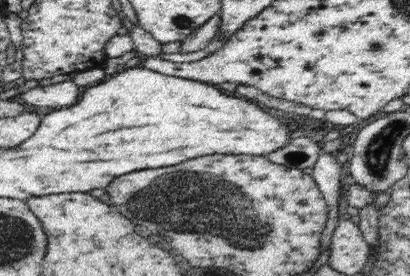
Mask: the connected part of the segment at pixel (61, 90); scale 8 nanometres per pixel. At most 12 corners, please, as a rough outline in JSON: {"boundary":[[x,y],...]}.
{"boundary":[[72,80],[37,86],[21,95],[30,109],[46,112],[80,98]]}

